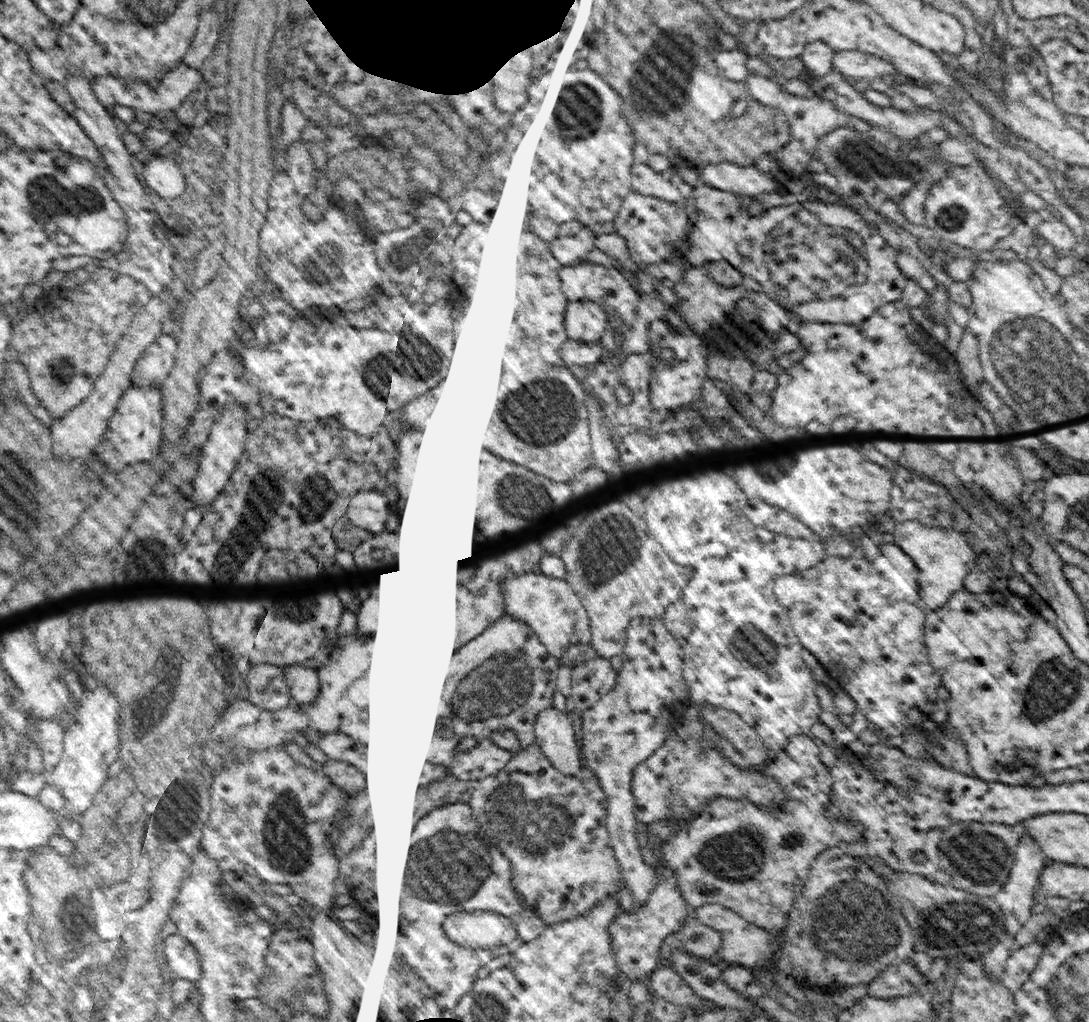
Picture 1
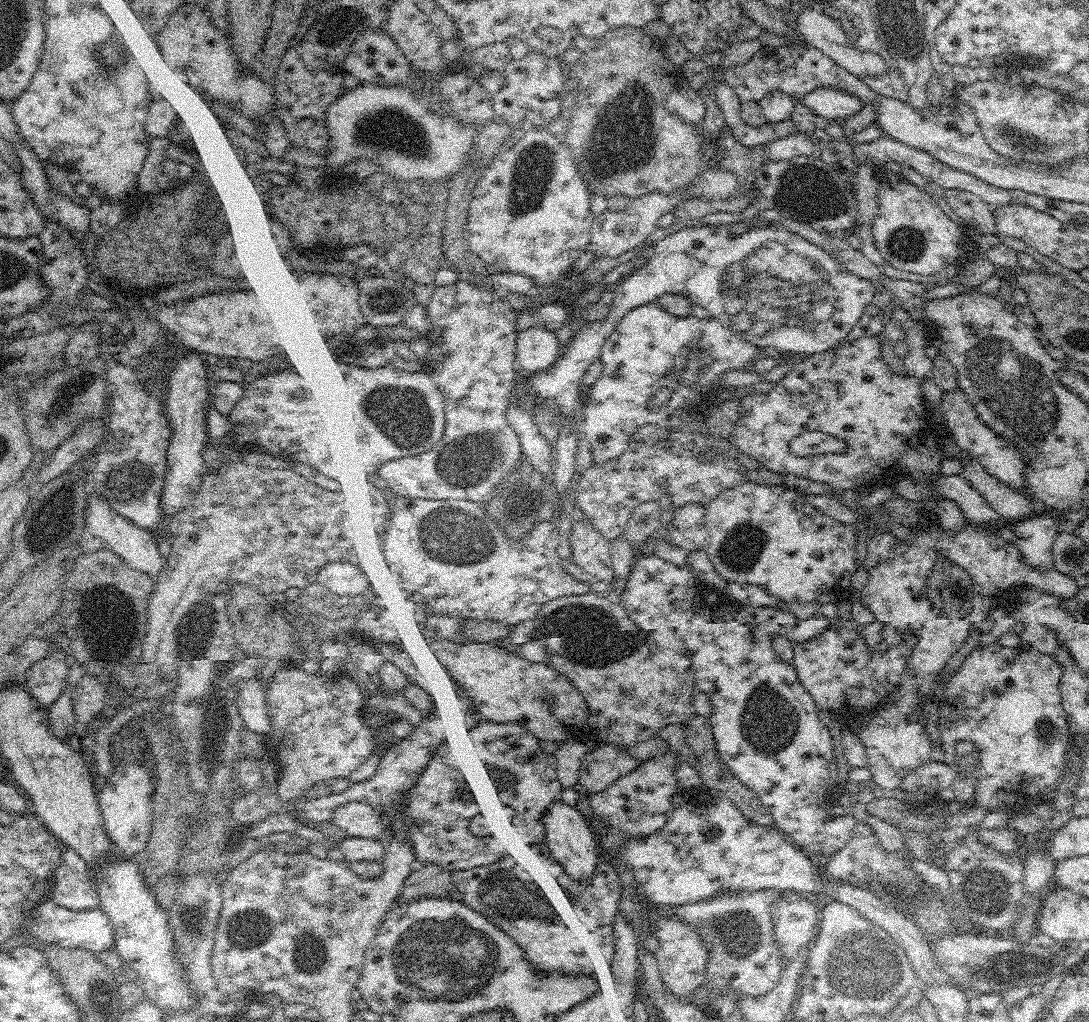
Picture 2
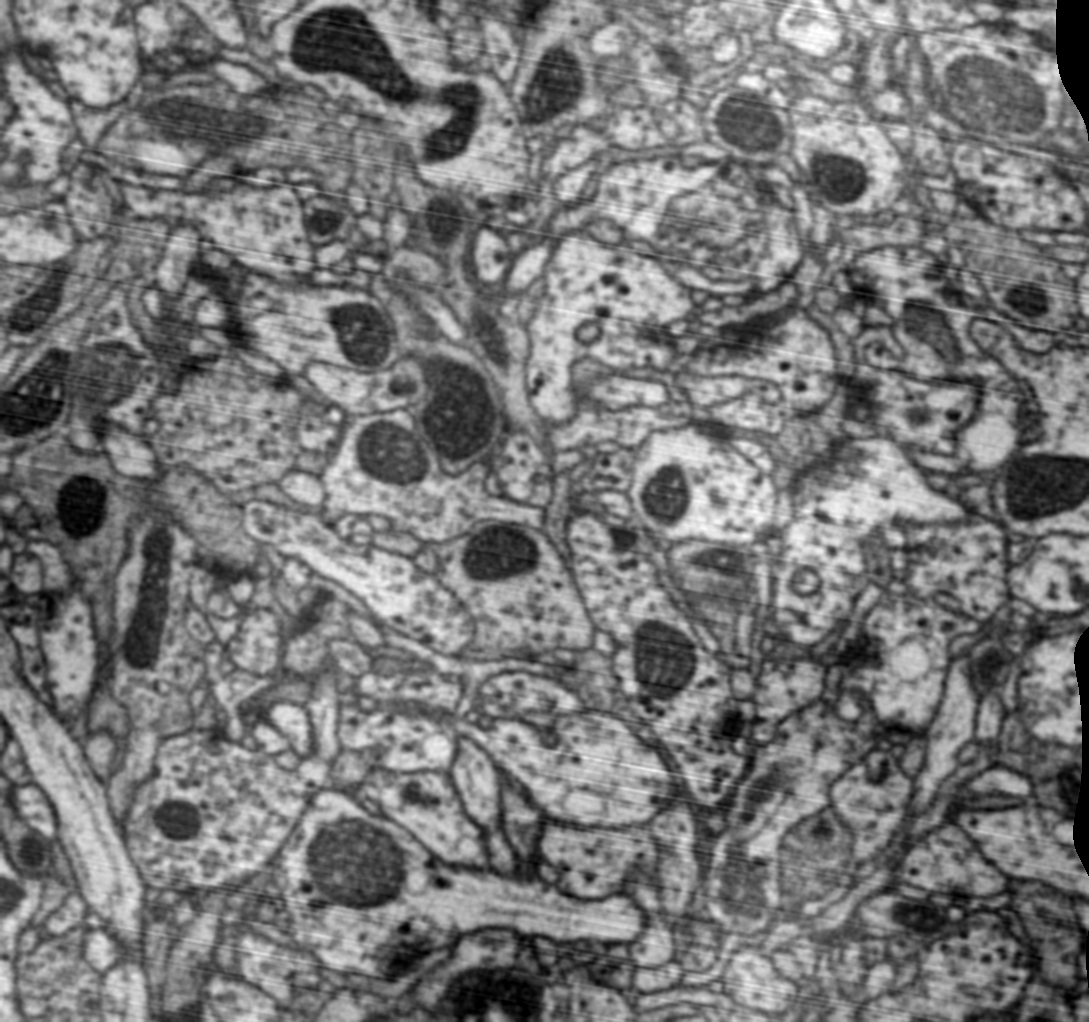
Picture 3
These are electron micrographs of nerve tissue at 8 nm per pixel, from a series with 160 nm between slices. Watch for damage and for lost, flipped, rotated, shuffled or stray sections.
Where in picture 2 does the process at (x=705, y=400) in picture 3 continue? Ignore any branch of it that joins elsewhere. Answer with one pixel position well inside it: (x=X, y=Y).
(x=807, y=444)

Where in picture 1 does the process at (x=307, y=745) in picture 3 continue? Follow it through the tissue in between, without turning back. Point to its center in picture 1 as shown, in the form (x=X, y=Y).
(x=303, y=685)

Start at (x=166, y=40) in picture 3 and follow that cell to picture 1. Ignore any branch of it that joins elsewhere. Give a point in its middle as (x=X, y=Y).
(x=207, y=36)

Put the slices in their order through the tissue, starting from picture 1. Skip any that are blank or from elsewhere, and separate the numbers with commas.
1, 2, 3

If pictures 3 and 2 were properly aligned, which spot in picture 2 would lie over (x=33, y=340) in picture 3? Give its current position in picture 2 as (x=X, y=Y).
(x=48, y=460)

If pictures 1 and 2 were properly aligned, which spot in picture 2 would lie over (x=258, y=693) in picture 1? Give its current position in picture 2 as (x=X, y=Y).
(x=283, y=816)

